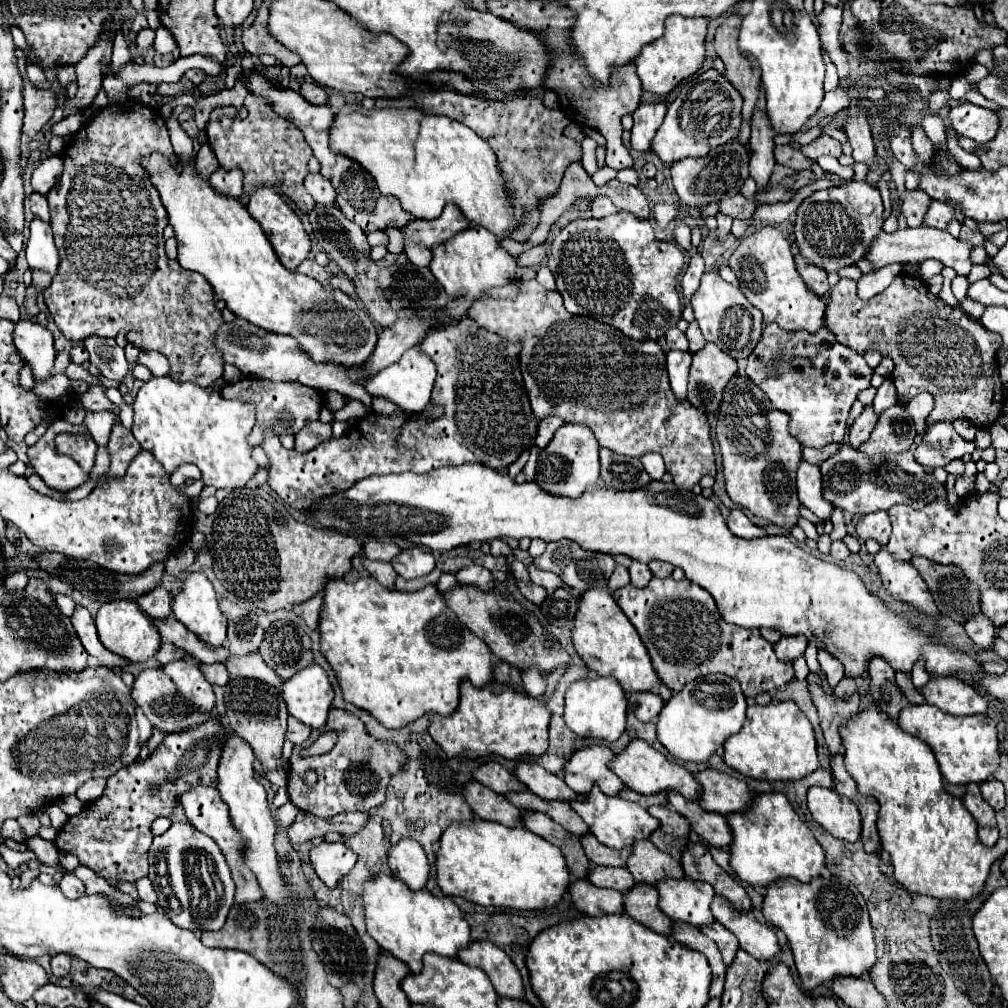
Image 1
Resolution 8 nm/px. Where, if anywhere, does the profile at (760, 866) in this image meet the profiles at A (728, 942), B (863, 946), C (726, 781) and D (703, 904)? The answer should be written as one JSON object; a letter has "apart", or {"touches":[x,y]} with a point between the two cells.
{"A":"apart","B":{"touches":[792,878]},"C":{"touches":[742,809]},"D":"apart"}

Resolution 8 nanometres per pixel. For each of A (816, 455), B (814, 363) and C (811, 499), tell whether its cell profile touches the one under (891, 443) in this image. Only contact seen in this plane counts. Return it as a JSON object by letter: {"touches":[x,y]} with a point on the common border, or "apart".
{"A":"apart","B":"apart","C":"apart"}

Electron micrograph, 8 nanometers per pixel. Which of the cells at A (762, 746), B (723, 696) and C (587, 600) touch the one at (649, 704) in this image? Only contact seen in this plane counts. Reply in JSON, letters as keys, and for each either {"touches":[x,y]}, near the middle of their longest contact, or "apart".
{"A":"apart","B":{"touches":[659,712]},"C":{"touches":[644,691]}}

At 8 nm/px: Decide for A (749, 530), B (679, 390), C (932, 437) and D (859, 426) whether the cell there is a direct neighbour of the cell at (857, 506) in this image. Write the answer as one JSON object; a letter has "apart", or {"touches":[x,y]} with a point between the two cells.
{"A":"apart","B":"apart","C":{"touches":[923,465]},"D":{"touches":[851,446]}}

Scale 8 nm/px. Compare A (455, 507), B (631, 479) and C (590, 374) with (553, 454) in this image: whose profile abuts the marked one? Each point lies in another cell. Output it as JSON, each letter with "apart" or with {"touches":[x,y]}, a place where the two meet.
{"A":{"touches":[563,495]},"B":{"touches":[599,465]},"C":{"touches":[589,429]}}

